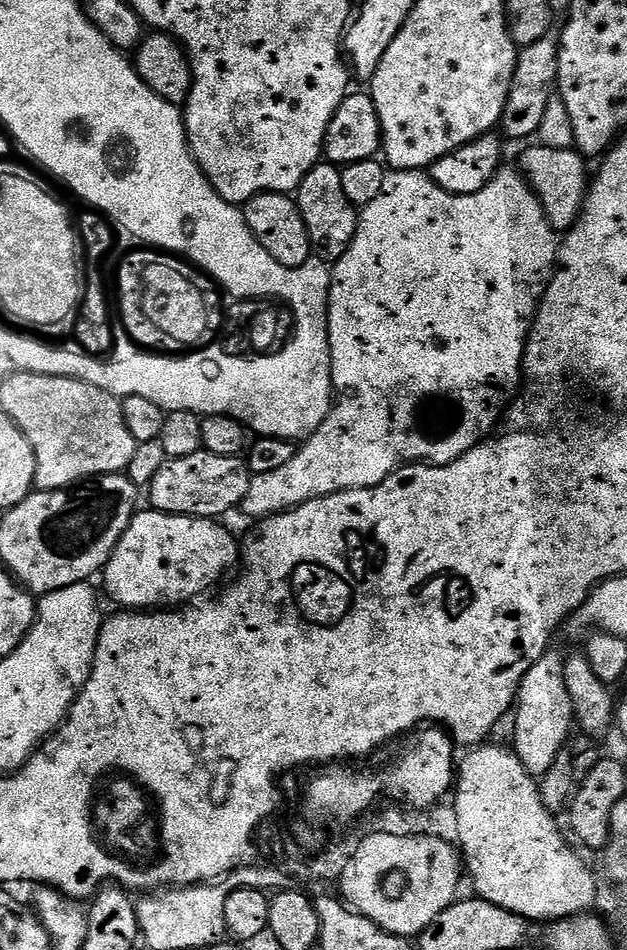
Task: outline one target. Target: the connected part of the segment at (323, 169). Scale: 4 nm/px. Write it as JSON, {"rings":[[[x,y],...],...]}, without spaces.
{"rings":[[[321,162],[313,166],[310,174],[302,178],[300,187],[294,193],[294,199],[300,213],[302,222],[306,222],[306,234],[310,234],[310,246],[315,259],[324,261],[331,266],[350,250],[350,242],[356,233],[358,210],[346,198],[342,191],[342,178],[340,168],[331,162]]]}

